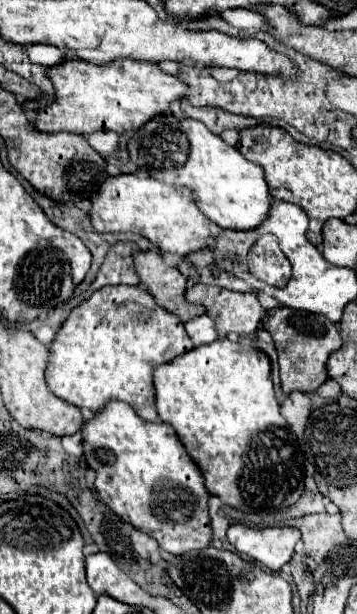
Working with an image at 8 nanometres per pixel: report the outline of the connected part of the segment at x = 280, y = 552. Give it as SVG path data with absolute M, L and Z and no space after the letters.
M237 523L229 527L227 539L241 555L259 561L271 571L279 571L285 563L291 561L301 533L295 527L251 529Z

